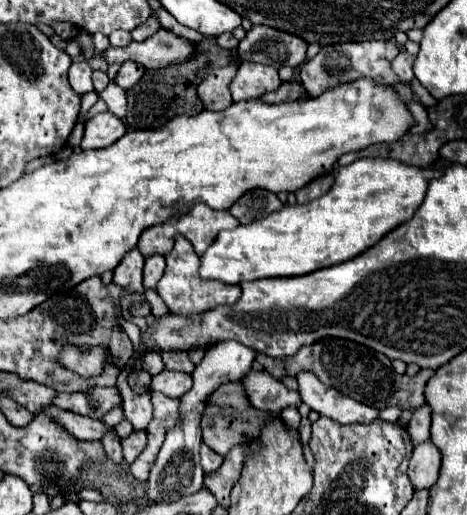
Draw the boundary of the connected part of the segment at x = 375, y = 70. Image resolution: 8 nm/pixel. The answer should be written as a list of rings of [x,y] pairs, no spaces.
[[[392,40],[384,42],[348,42],[348,44],[336,44],[336,46],[322,46],[322,50],[302,64],[302,84],[310,96],[318,96],[328,88],[334,88],[336,84],[354,82],[358,78],[382,78],[388,85],[401,83],[398,76],[392,72],[390,62],[398,54],[398,46]]]

